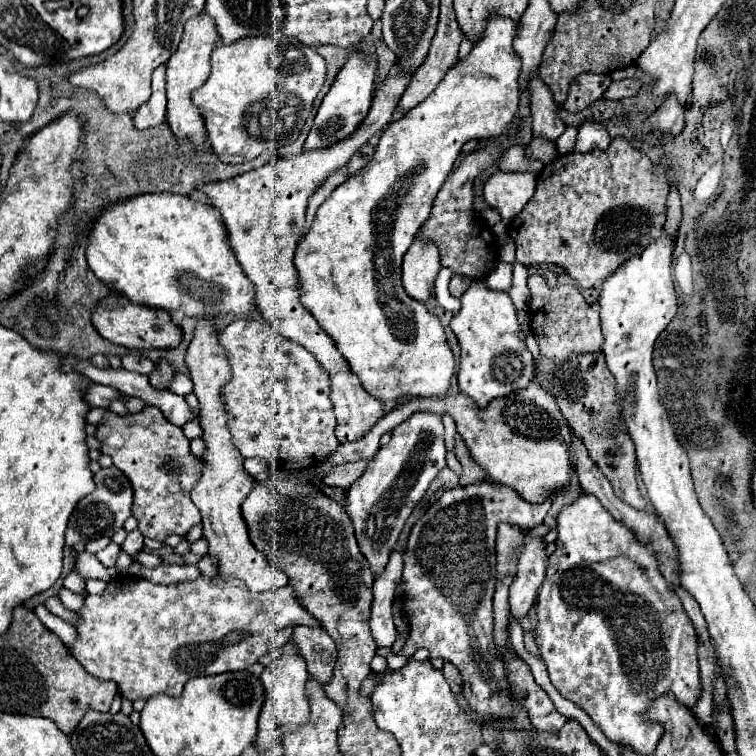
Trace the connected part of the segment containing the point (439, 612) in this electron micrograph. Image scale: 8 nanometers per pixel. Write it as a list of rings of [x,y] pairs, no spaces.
[[[483,480],[471,486],[457,486],[445,490],[443,496],[413,524],[407,546],[403,550],[403,610],[409,616],[409,638],[399,656],[411,658],[419,648],[429,650],[429,658],[443,658],[451,662],[463,676],[463,696],[471,712],[483,720],[511,720],[513,698],[509,696],[509,682],[505,680],[505,666],[497,656],[493,642],[493,588],[495,588],[495,538],[501,522],[517,526],[519,530],[531,530],[539,526],[551,508],[553,496],[545,502],[525,502],[511,488]]]

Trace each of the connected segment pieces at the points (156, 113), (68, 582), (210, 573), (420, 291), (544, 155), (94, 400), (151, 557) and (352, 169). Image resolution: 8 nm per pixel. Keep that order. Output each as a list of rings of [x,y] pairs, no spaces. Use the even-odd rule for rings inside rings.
[[[165,64],[153,72],[153,94],[151,98],[133,114],[135,128],[153,128],[167,118],[167,96],[165,96]]]
[[[71,572],[67,578],[65,578],[65,588],[69,588],[71,592],[75,592],[75,594],[79,594],[79,596],[87,596],[87,588],[85,588],[85,580],[79,576],[79,574],[75,574],[75,572]]]
[[[203,556],[198,563],[197,567],[201,571],[201,573],[207,578],[215,577],[215,568],[216,568],[216,559],[211,558],[210,556]]]
[[[419,236],[411,244],[409,252],[403,256],[403,288],[405,292],[421,302],[427,304],[435,292],[435,280],[441,272],[439,252],[435,244],[423,244]]]
[[[535,136],[531,140],[531,144],[529,144],[527,156],[529,158],[539,158],[539,160],[543,160],[547,164],[547,162],[551,162],[557,156],[557,150],[555,150],[551,140],[541,140],[541,136]]]
[[[91,384],[91,388],[85,394],[85,400],[93,406],[93,408],[109,408],[109,404],[113,400],[123,398],[121,392],[117,392],[111,386],[103,386],[103,384]]]
[[[139,552],[137,554],[137,558],[135,558],[137,562],[141,562],[143,566],[149,566],[149,568],[155,568],[155,566],[159,566],[159,564],[163,564],[163,560],[157,556],[157,554],[151,554],[151,552]]]
[[[363,144],[363,146],[353,154],[353,158],[349,160],[349,164],[347,164],[347,176],[359,172],[359,170],[369,162],[371,156],[373,156],[373,148],[371,148],[369,144]]]

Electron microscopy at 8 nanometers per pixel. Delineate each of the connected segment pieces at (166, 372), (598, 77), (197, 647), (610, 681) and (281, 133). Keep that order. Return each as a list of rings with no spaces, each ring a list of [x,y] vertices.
[[[163,360],[163,362],[157,364],[157,370],[149,376],[149,380],[151,380],[151,384],[157,386],[157,388],[167,388],[169,382],[171,382],[171,378],[173,378],[173,374],[175,374],[175,370]]]
[[[587,72],[579,74],[569,88],[569,96],[563,104],[563,110],[577,112],[587,108],[591,102],[601,98],[601,94],[609,88],[609,84],[611,84],[609,74],[587,74]]]
[[[217,574],[217,578],[211,582],[201,576],[197,582],[171,586],[153,584],[145,578],[135,576],[117,576],[109,582],[107,590],[101,596],[85,598],[85,606],[79,616],[79,640],[75,644],[73,656],[83,664],[89,674],[101,680],[117,682],[119,692],[129,700],[147,700],[155,694],[179,696],[183,684],[193,676],[247,670],[251,664],[257,662],[257,658],[269,652],[273,636],[285,626],[323,628],[313,614],[297,604],[297,600],[291,596],[289,586],[277,592],[253,596],[237,580],[227,582],[221,578],[221,574]]]
[[[583,492],[575,502],[565,504],[557,516],[555,530],[557,548],[549,558],[547,576],[537,598],[537,646],[549,678],[559,694],[583,708],[609,740],[631,746],[641,754],[651,754],[663,728],[645,718],[647,704],[659,694],[671,692],[681,704],[691,708],[701,694],[695,628],[657,570],[653,550],[639,546],[631,530],[613,520],[593,494]]]
[[[247,36],[235,44],[219,44],[211,54],[209,80],[193,90],[191,100],[201,110],[207,126],[211,152],[223,164],[243,164],[257,158],[261,152],[279,150],[297,140],[317,92],[325,82],[325,60],[313,48],[293,38]]]

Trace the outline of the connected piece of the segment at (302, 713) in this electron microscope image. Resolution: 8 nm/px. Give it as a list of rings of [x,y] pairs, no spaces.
[[[287,640],[281,646],[279,658],[266,666],[260,680],[265,684],[265,704],[259,714],[259,734],[257,734],[257,746],[263,748],[271,742],[281,742],[281,736],[289,730],[297,730],[307,718],[309,718],[309,704],[305,698],[305,682],[307,682],[307,668],[305,660],[297,656],[297,648],[293,640]]]

